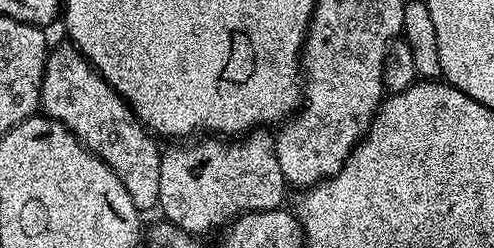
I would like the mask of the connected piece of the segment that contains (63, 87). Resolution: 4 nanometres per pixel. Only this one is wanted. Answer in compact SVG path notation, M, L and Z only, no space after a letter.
M72 44L54 45L45 59L45 71L41 81L41 105L44 117L55 118L73 133L78 140L99 160L103 160L123 180L138 212L158 209L159 172L161 171L162 147L157 147L158 139L133 115L133 110L117 95L115 88L103 80L103 76L84 58Z

